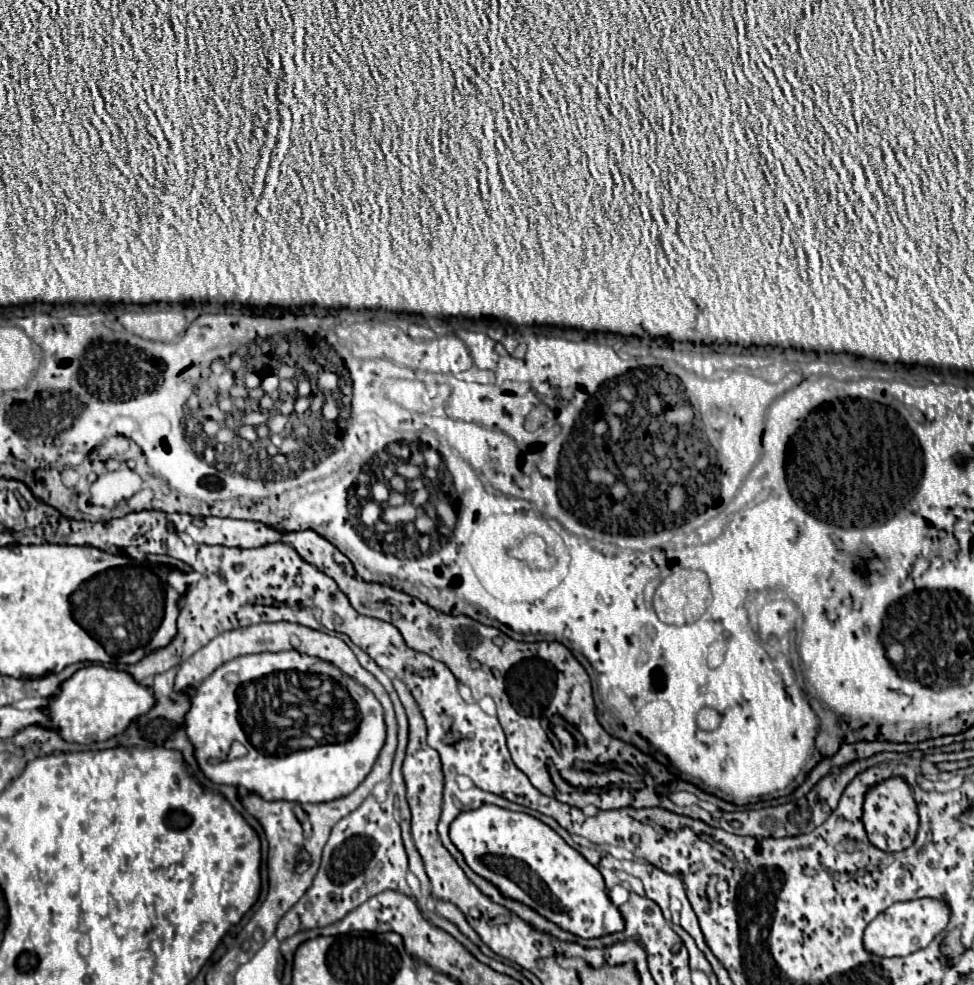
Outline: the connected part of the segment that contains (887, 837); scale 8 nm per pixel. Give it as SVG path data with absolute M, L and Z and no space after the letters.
M892 776L888 780L876 782L874 786L868 788L864 796L864 806L862 806L862 822L868 832L870 842L886 852L898 852L898 848L912 846L916 832L918 832L918 812L916 812L916 800L912 794L910 784L900 778Z

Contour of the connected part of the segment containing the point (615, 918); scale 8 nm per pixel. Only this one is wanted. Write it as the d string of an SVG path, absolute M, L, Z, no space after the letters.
M486 804L480 806L478 810L462 812L450 826L450 838L456 844L456 848L464 854L468 866L476 874L496 884L502 894L508 894L508 898L516 898L526 906L532 906L538 914L556 922L562 930L568 930L580 938L600 938L604 934L612 934L624 928L624 920L620 918L618 908L610 902L606 894L606 884L602 880L602 874L544 822L522 812L510 812Z

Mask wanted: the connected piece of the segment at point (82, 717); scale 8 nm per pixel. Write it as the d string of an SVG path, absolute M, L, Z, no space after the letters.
M86 666L64 682L60 694L52 698L46 710L52 718L52 728L60 728L60 736L66 742L90 744L122 734L130 722L148 714L154 706L156 698L152 688L142 686L128 672L104 666Z

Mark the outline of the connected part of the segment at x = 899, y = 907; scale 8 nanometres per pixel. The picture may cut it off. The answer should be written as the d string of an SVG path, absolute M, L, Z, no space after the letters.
M918 898L918 900L896 902L868 924L864 932L864 944L866 950L878 956L888 956L888 958L906 956L928 946L948 926L948 920L950 920L950 906L944 900Z

